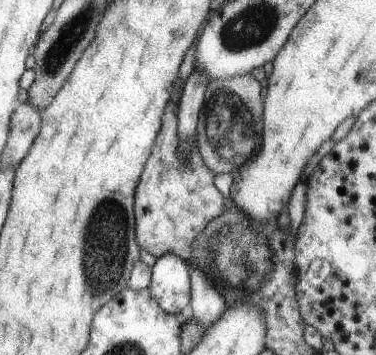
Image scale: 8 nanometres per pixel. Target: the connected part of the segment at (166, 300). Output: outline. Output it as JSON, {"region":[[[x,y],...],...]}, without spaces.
{"region":[[[166,253],[159,256],[151,266],[151,279],[147,286],[159,307],[168,314],[184,313],[190,302],[190,266],[177,254]]]}

